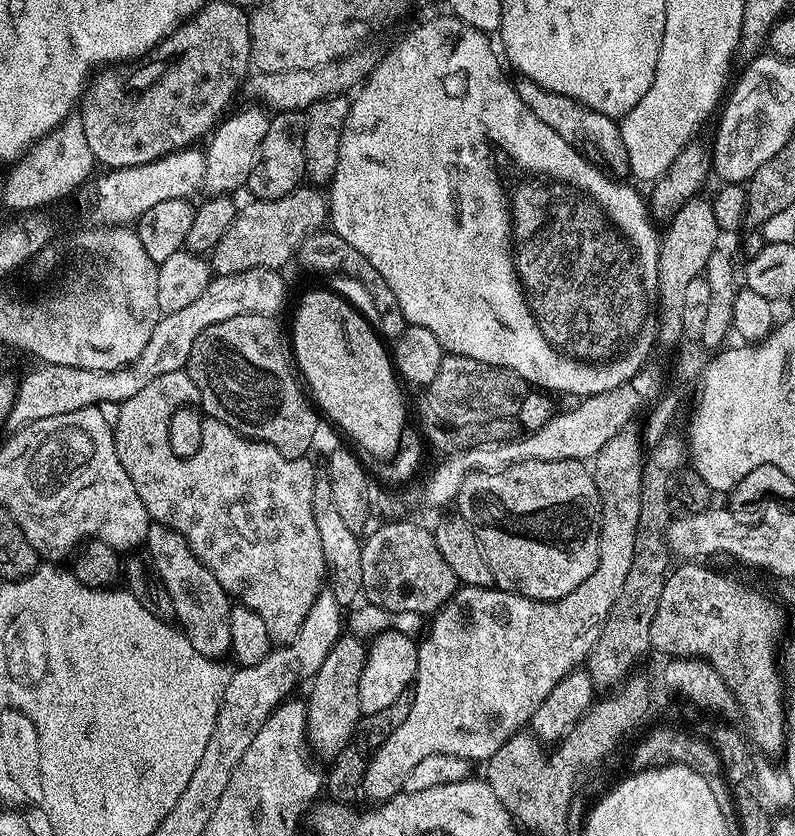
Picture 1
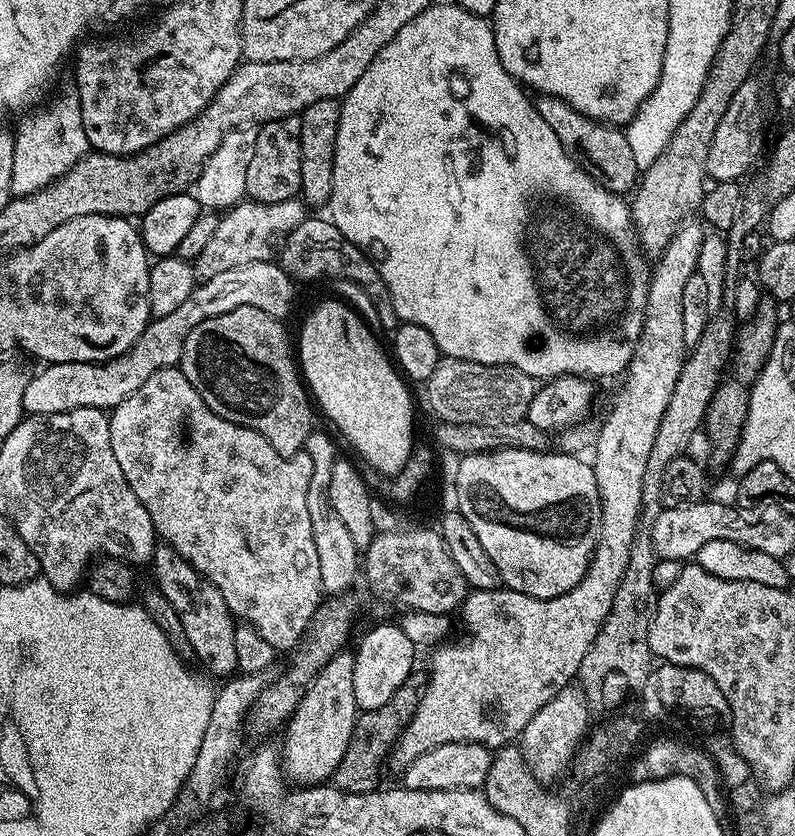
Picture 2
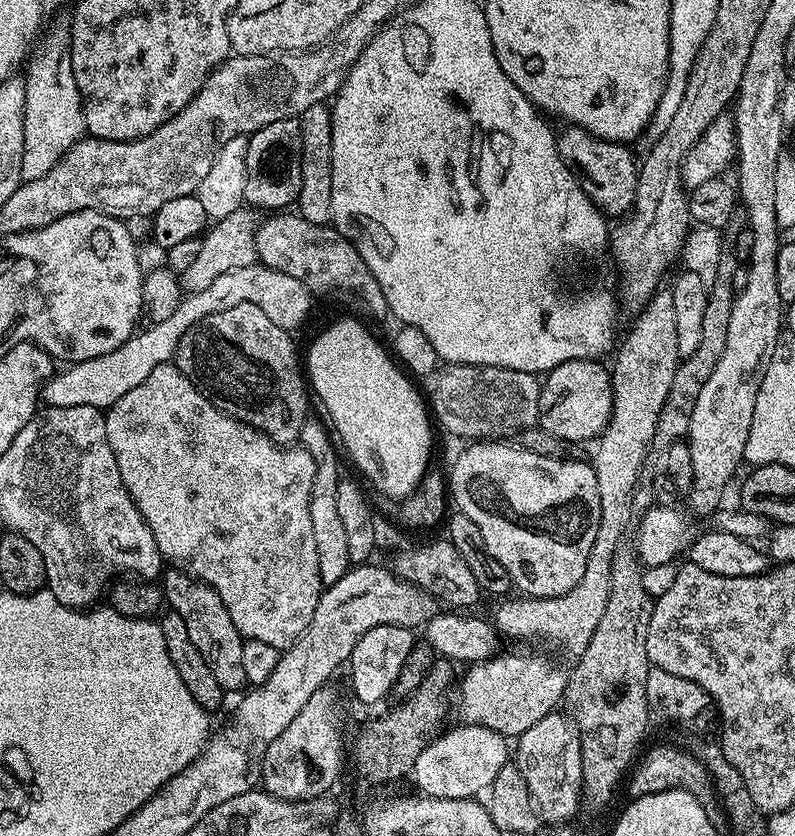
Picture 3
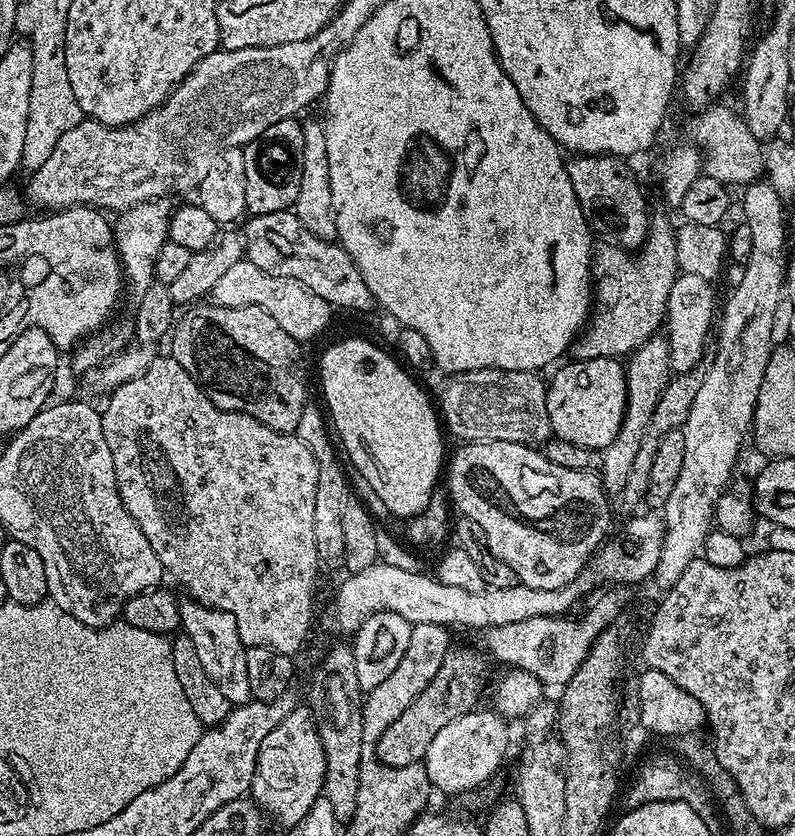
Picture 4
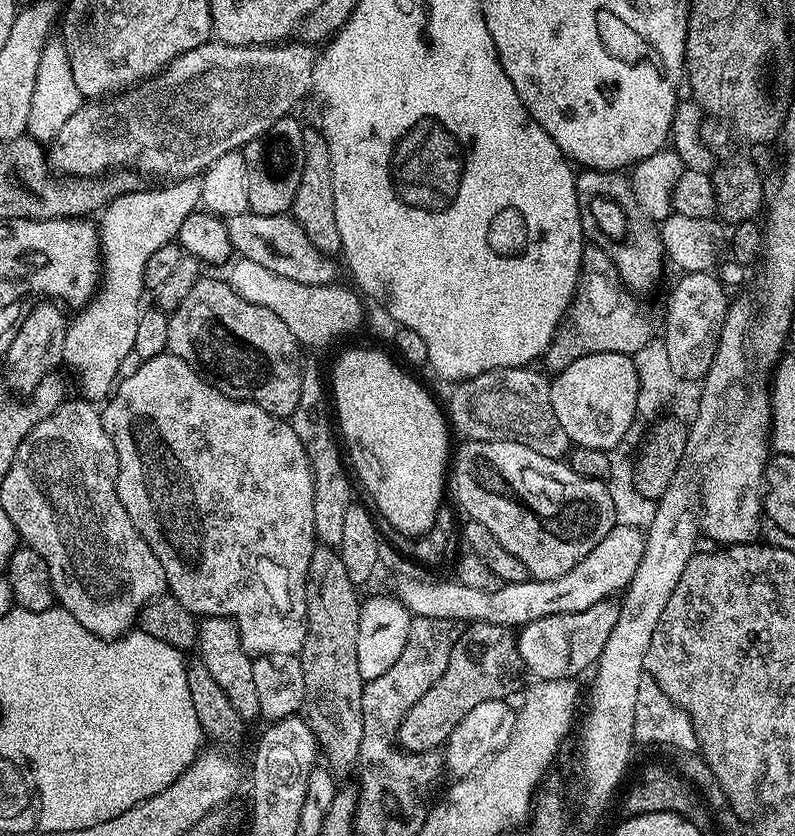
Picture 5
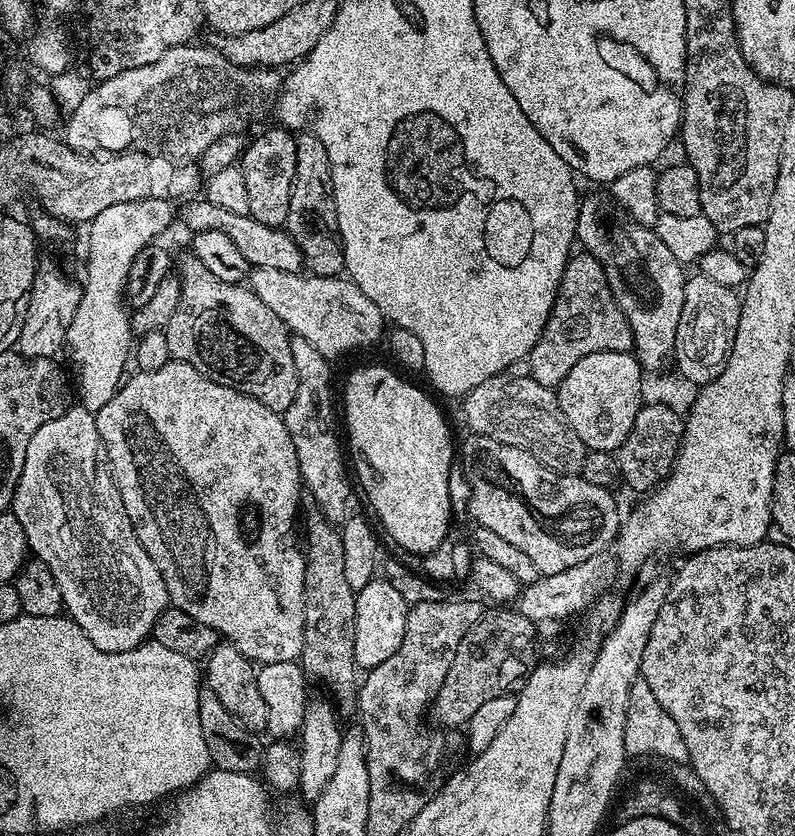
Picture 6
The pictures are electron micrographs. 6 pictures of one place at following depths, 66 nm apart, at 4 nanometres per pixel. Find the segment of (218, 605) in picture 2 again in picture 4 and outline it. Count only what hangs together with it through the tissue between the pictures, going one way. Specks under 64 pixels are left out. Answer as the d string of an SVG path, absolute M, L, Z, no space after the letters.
M191 598L181 599L178 611L183 635L188 636L190 642L194 642L195 650L206 674L210 674L218 690L222 690L222 695L233 706L247 704L253 699L249 671L246 670L247 648L238 634L238 622L234 622L234 614L226 614L226 610L211 608Z

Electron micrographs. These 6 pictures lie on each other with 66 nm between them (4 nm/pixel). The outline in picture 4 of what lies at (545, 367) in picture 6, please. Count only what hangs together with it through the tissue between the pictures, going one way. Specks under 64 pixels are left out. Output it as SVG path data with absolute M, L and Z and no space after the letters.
M668 216L649 219L648 238L635 254L615 242L597 239L592 245L594 299L580 335L572 341L571 359L627 358L637 352L661 331L668 314L670 286L677 275L676 228Z

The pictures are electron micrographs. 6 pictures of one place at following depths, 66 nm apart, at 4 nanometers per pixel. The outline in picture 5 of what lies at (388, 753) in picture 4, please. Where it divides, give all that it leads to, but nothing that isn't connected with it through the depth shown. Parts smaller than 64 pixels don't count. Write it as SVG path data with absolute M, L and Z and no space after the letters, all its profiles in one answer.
M472 622L465 628L468 629L461 636L459 633L452 641L450 662L446 662L446 670L442 678L438 678L438 682L434 682L434 686L430 686L430 690L426 690L426 694L422 694L422 698L418 698L414 706L410 706L406 718L402 718L400 729L396 732L396 739L399 747L405 752L431 752L439 749L447 741L454 726L458 726L458 722L466 718L466 714L470 714L474 706L482 702L505 699L509 695L508 687L515 682L516 675L524 668L524 662L519 656L517 633L513 629L505 624L490 622Z

